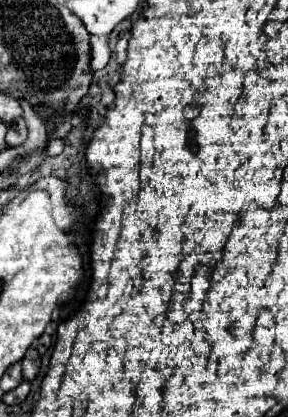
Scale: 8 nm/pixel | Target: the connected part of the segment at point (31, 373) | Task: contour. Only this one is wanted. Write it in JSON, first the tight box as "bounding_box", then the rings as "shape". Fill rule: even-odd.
{"bounding_box":[21,349,41,381],"shape":[[[29,349],[29,353],[25,353],[21,365],[23,365],[23,377],[25,377],[25,381],[33,381],[35,375],[39,373],[39,367],[41,367],[39,353],[35,349]]]}

